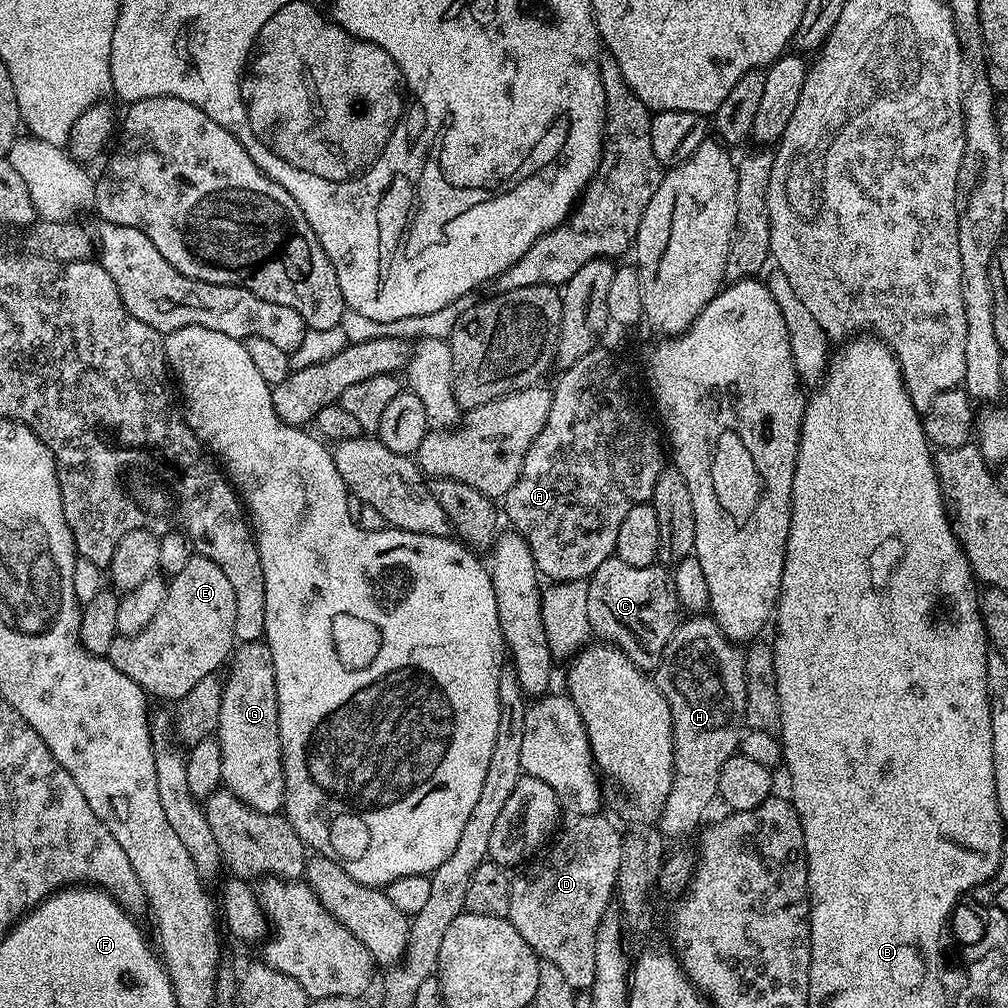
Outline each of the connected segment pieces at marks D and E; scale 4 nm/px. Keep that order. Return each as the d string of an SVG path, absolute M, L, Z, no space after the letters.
M607 815L581 816L571 822L573 824L564 833L561 831L551 841L552 849L541 860L533 859L523 869L525 872L512 880L510 910L506 918L514 926L514 930L518 930L522 938L526 938L541 961L558 966L572 988L588 990L594 982L592 943L596 941L596 931L602 918L610 910L611 904L608 903L613 903L614 900L624 842L621 833L616 833L617 825Z
M192 554L189 561L186 562L186 566L182 570L173 575L168 580L168 593L166 594L166 602L162 602L161 608L158 609L158 614L154 614L154 618L150 622L150 626L146 626L146 630L142 630L138 634L133 636L122 636L117 634L114 638L114 642L110 642L110 650L106 659L114 666L114 670L122 670L122 674L126 674L126 678L130 678L134 682L138 682L138 686L143 688L148 693L149 697L155 698L156 696L160 700L169 700L169 702L175 702L186 694L190 694L190 690L194 690L194 685L198 682L202 682L202 678L207 676L217 675L221 670L220 667L225 667L226 661L231 657L234 651L234 641L236 635L234 634L234 590L230 586L230 582L226 579L226 574L222 574L222 570L214 561L205 556L199 554Z

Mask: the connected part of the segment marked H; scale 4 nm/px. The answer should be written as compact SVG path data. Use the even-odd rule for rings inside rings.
M692 614L676 625L670 642L664 647L660 665L654 669L658 690L666 698L672 715L672 741L674 742L674 782L666 806L658 821L658 829L668 840L680 840L692 831L718 796L718 774L726 758L737 755L742 735L742 721L748 697L748 679L744 673L745 653L722 634L722 630L708 614Z

